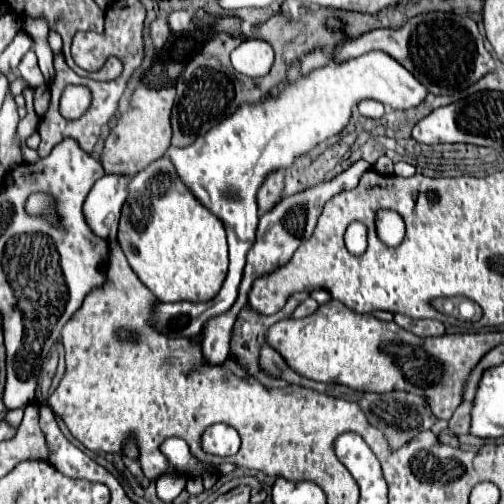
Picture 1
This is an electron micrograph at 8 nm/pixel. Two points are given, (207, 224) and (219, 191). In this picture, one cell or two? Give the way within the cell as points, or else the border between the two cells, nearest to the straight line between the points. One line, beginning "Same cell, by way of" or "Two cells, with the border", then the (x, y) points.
Two cells, with the border (227, 275), (229, 264), (228, 243), (223, 224), (193, 197), (191, 191), (183, 185), (183, 182), (180, 182), (175, 167), (172, 164)

